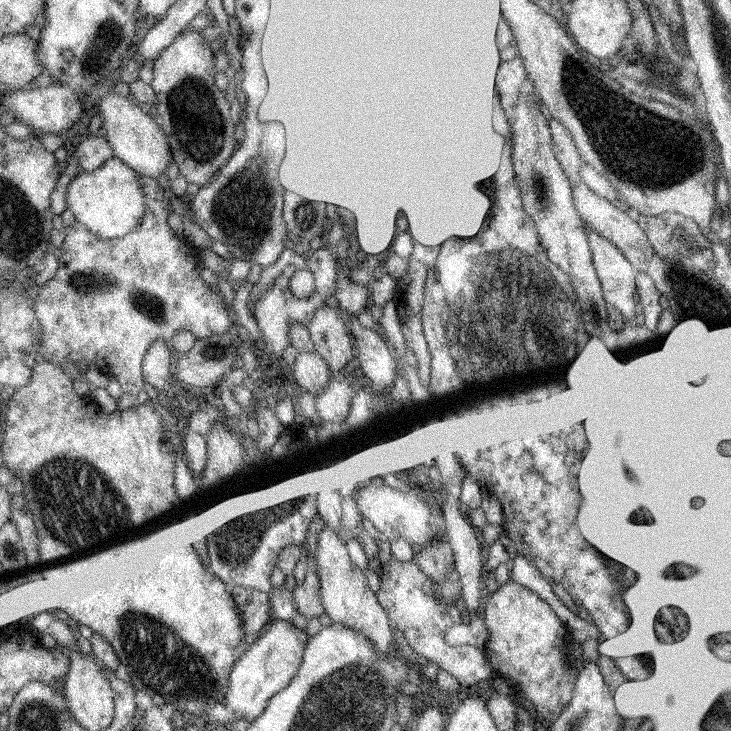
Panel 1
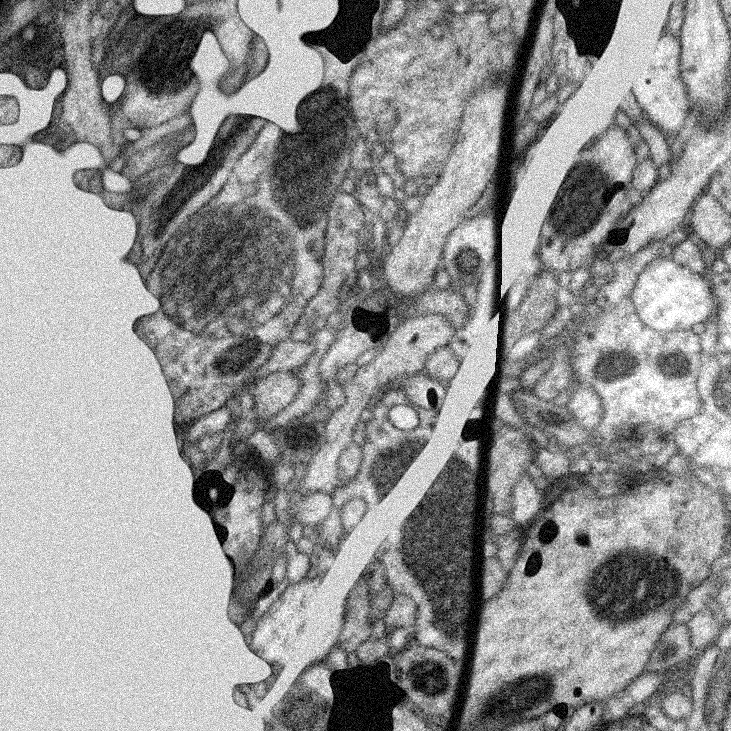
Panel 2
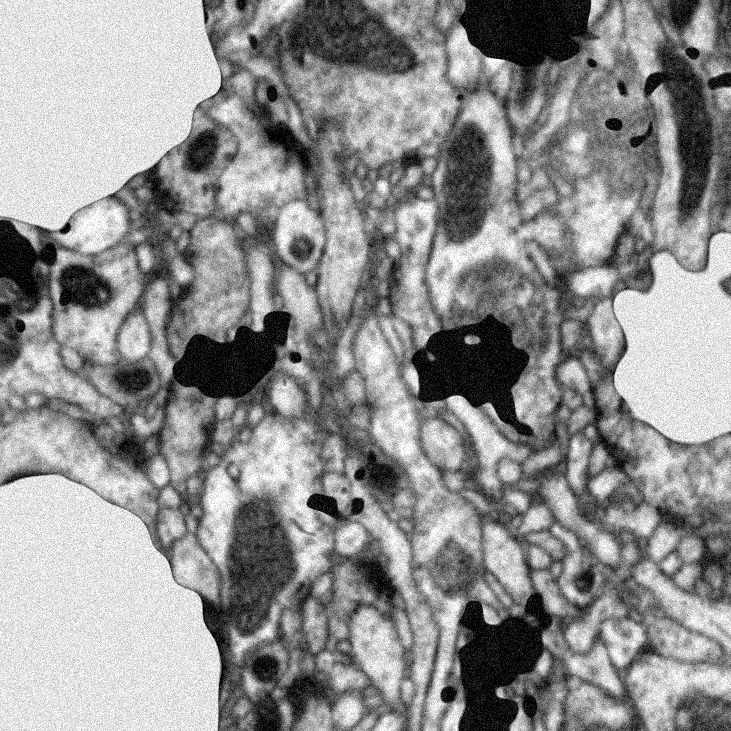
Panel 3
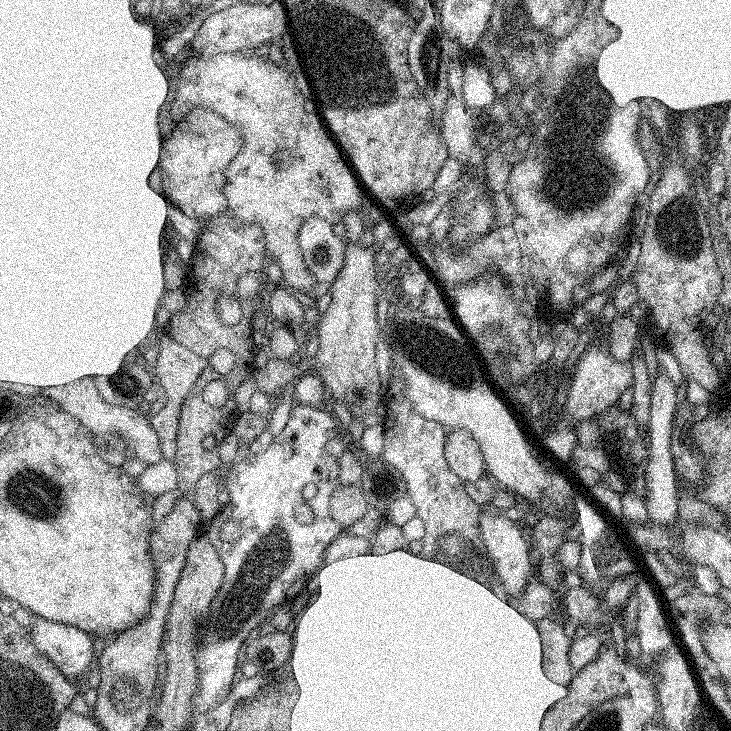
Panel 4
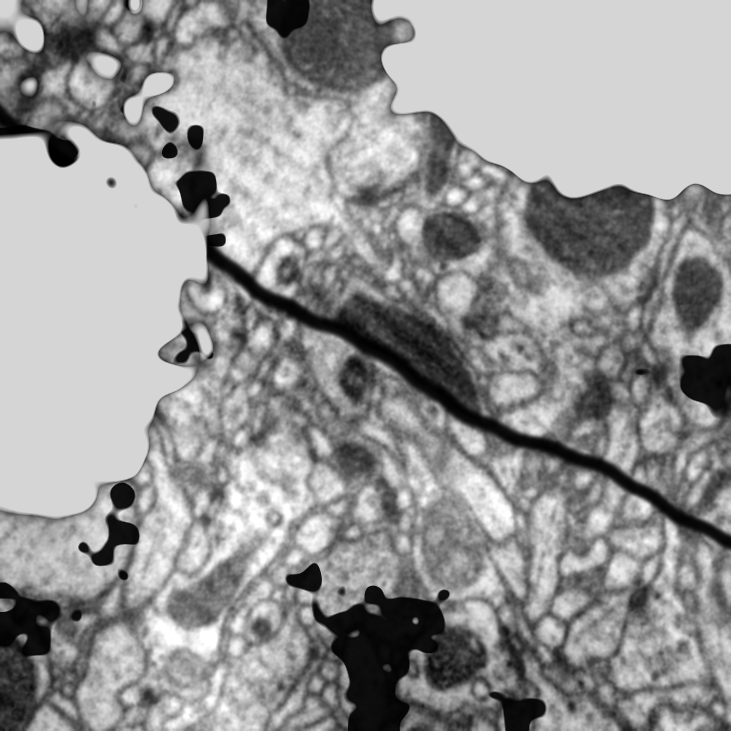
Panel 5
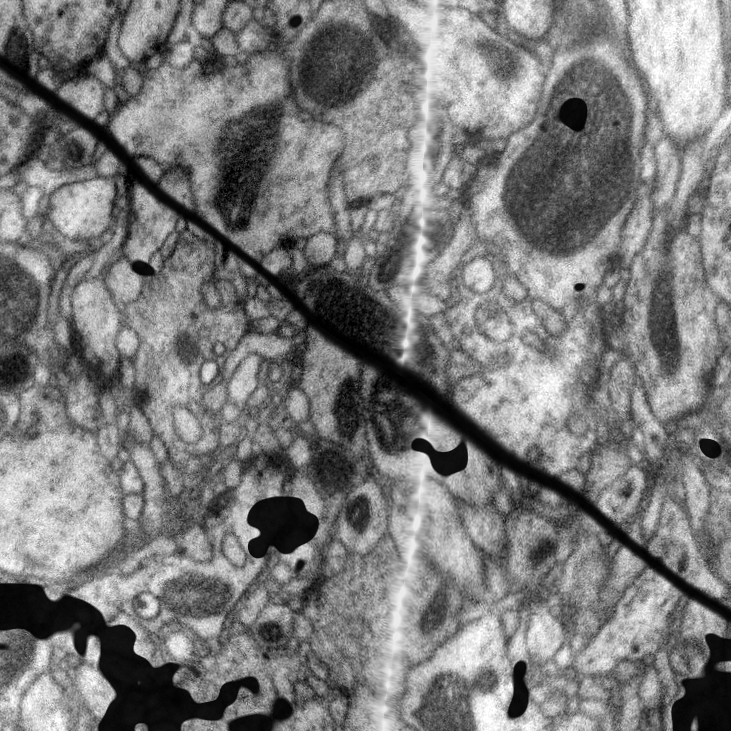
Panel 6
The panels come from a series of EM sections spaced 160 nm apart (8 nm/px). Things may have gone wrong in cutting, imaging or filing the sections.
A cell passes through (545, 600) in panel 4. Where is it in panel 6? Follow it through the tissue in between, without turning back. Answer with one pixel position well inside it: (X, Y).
(487, 530)

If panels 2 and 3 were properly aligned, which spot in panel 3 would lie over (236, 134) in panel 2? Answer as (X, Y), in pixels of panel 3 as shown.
(538, 185)

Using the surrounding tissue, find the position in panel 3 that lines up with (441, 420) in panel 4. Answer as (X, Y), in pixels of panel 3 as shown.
(425, 413)

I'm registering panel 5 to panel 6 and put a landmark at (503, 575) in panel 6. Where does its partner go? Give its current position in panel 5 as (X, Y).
(506, 569)

